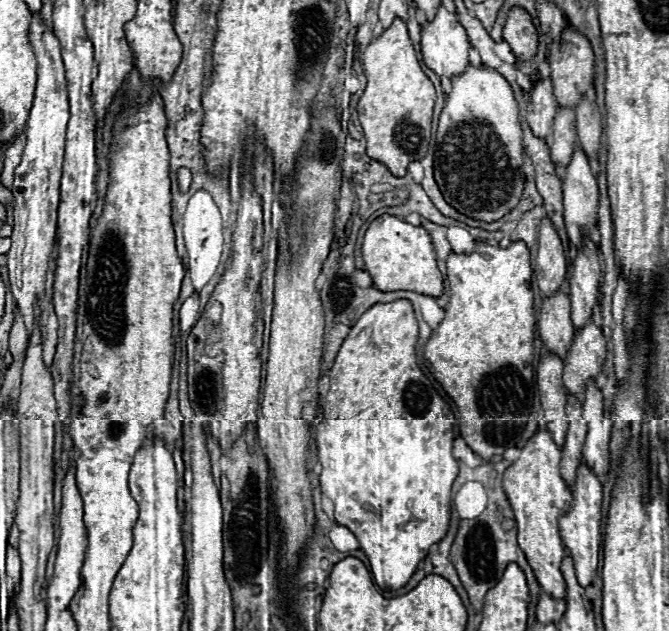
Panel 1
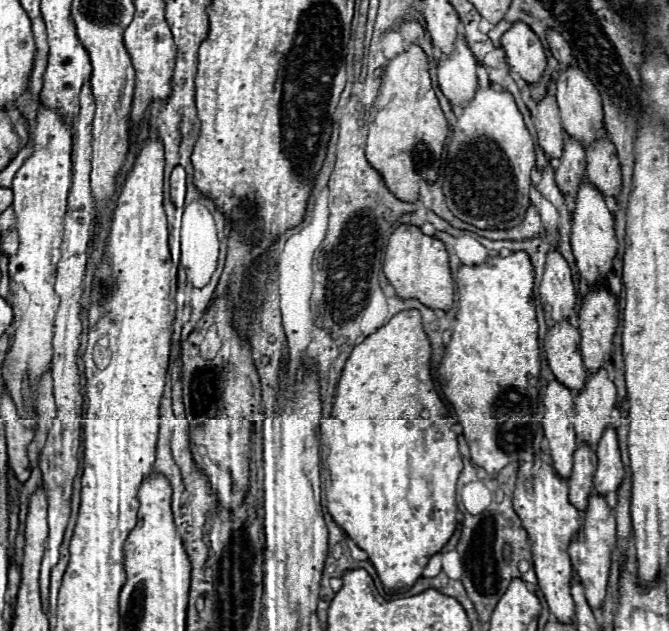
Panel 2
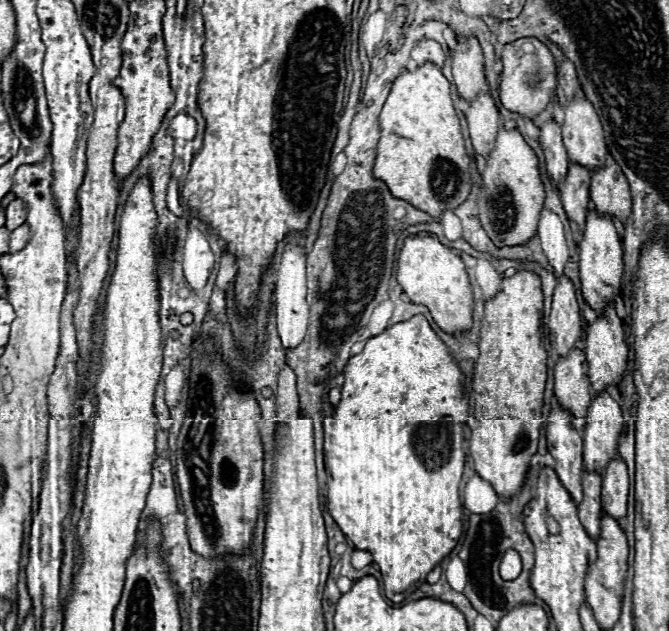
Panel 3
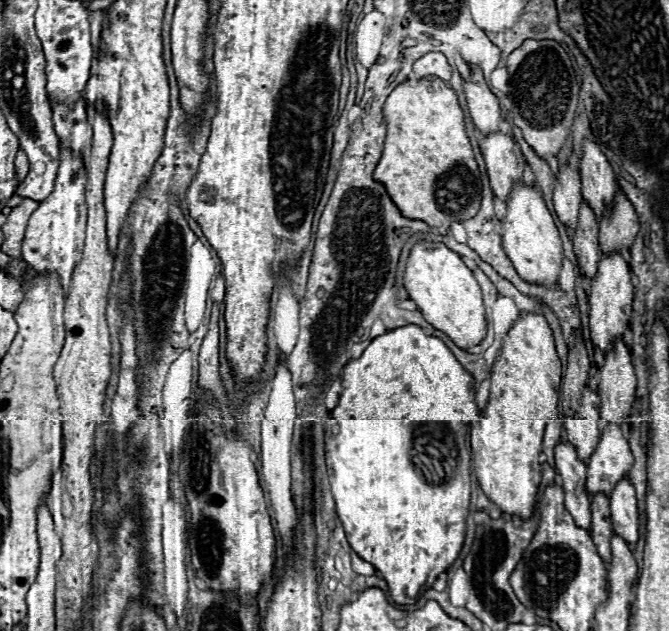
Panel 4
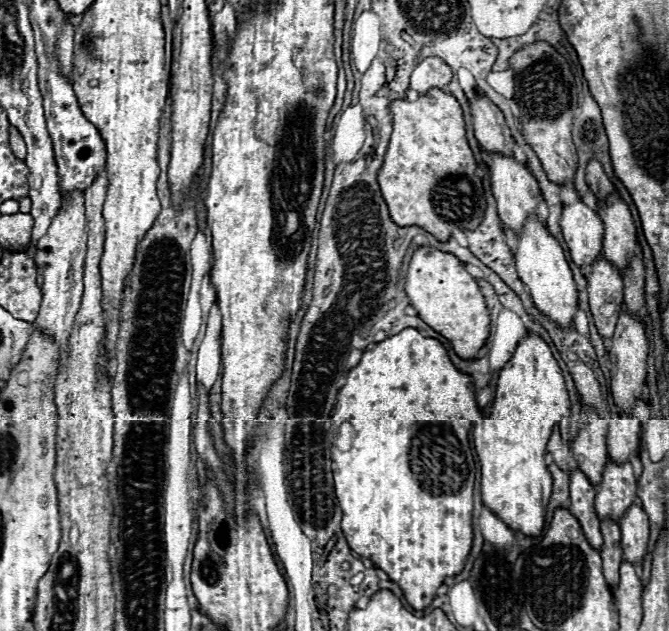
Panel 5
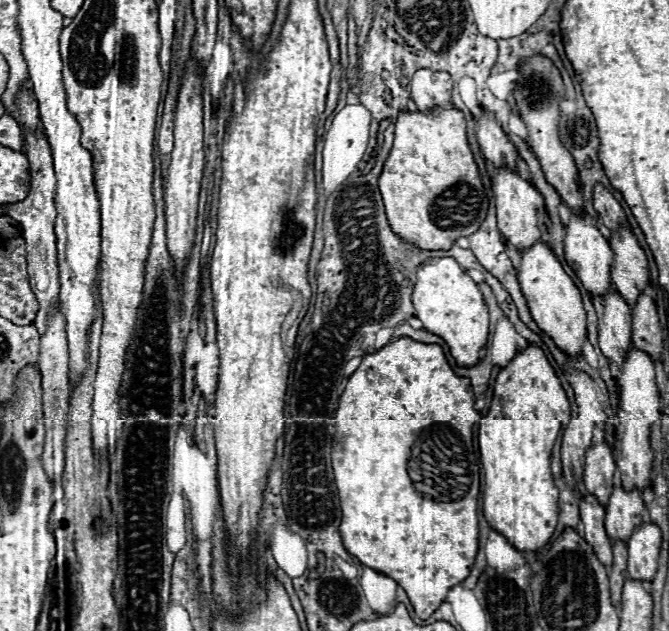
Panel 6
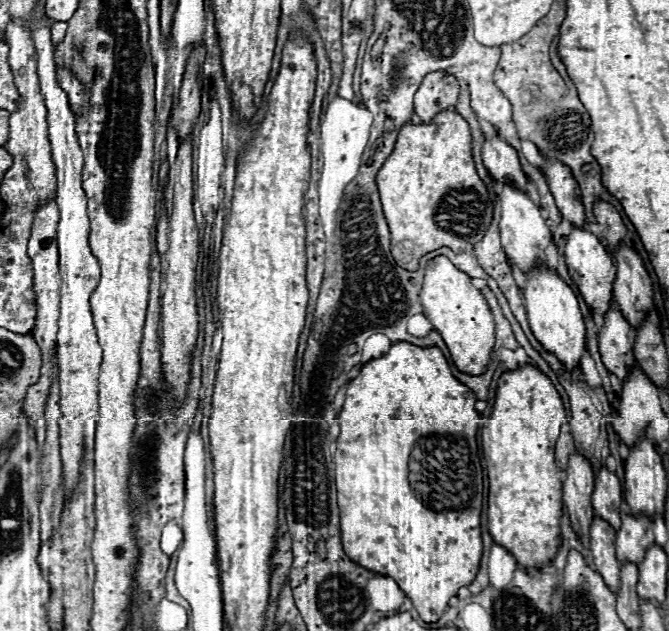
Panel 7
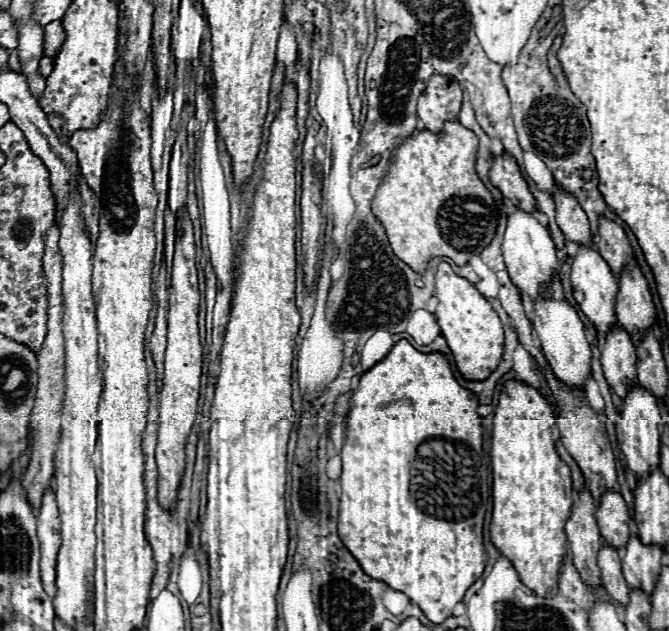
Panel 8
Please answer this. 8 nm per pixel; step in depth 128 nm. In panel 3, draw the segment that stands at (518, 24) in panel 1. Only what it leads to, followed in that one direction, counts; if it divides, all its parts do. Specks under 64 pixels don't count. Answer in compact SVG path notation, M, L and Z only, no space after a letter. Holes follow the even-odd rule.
M528 36L506 44L502 62L504 62L504 68L500 74L498 92L504 108L524 114L528 118L540 114L544 106L556 96L556 60L550 54L550 50L538 38Z

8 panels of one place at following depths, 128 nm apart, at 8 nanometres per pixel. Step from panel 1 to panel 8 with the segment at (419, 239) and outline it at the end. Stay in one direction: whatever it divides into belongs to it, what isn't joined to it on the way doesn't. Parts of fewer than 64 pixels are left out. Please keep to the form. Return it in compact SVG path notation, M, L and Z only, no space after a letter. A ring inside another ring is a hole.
M440 262L436 268L434 298L438 300L434 316L440 324L442 336L446 338L454 354L458 372L466 380L486 380L498 366L504 348L504 330L498 314L490 306L490 302L476 290L476 286L466 278L454 274L450 264L446 262Z

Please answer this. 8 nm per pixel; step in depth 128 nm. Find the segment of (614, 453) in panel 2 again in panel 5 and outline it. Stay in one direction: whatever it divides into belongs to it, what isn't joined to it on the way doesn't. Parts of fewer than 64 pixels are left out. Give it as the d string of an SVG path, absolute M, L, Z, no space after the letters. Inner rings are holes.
M630 504L626 512L620 518L620 532L622 532L622 550L628 562L640 564L644 554L646 554L646 544L650 536L648 528L648 516L644 514L640 504Z

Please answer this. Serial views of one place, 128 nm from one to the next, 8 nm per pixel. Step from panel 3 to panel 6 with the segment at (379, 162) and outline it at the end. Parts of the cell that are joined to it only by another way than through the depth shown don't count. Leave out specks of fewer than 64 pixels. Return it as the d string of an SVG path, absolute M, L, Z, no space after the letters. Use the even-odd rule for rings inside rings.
M434 106L428 112L402 110L398 114L394 146L384 162L378 186L392 230L424 250L450 250L458 236L474 234L486 218L488 198L466 138L466 120L464 114L452 106Z

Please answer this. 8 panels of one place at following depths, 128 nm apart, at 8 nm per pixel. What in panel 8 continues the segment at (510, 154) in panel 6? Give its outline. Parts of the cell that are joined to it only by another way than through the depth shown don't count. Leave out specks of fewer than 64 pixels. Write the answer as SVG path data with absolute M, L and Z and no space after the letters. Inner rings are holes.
M500 154L500 156L492 156L492 166L490 166L490 180L492 184L506 196L512 200L514 206L526 210L526 212L534 212L536 210L536 200L528 190L528 184L514 160L514 156L510 154Z

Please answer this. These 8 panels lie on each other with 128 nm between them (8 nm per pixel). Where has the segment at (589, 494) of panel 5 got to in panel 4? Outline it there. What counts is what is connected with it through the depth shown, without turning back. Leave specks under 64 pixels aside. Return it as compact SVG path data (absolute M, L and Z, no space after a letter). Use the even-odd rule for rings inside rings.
M560 440L554 450L556 470L560 474L566 492L566 510L572 514L574 522L590 530L590 496L586 492L586 464L578 458L576 448Z

